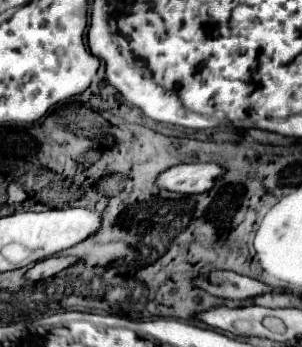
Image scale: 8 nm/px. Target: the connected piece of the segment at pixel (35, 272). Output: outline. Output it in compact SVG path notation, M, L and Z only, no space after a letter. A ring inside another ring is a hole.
M50 257L50 259L44 259L44 261L38 261L32 269L28 269L28 273L24 275L24 279L28 281L42 281L42 279L48 279L52 275L56 275L58 271L62 271L64 267L72 265L76 259L72 257Z

